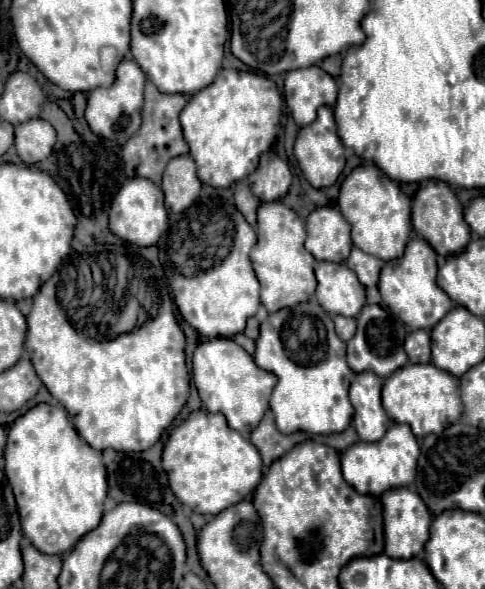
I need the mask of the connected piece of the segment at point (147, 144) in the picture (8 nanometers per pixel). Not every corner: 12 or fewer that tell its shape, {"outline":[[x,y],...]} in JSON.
{"outline":[[145,85],[141,129],[123,145],[125,175],[155,185],[187,155],[187,99]]}

